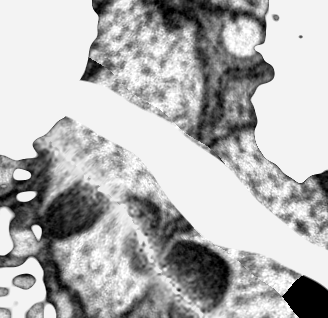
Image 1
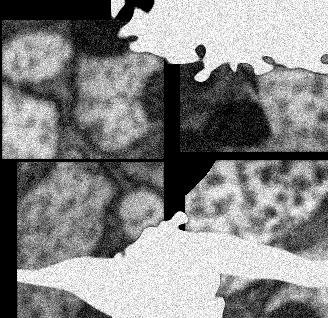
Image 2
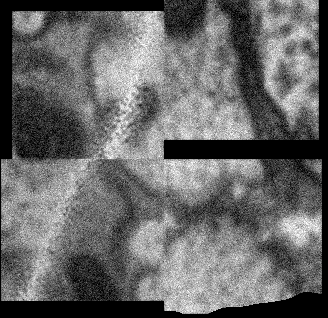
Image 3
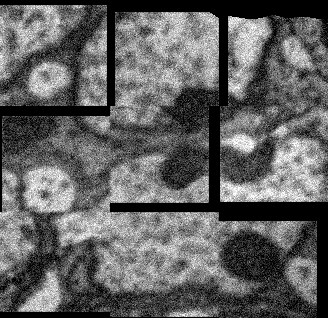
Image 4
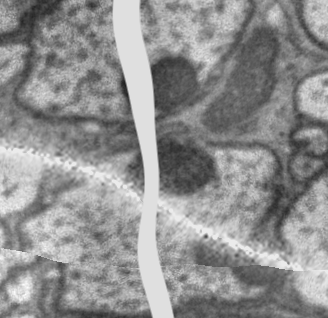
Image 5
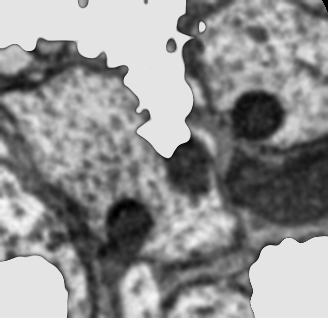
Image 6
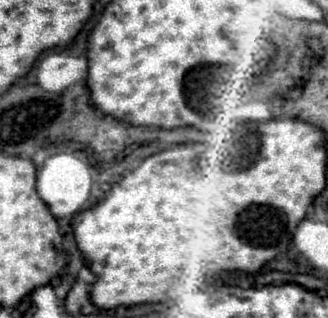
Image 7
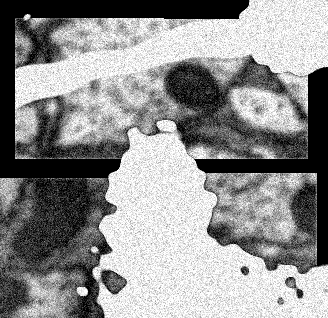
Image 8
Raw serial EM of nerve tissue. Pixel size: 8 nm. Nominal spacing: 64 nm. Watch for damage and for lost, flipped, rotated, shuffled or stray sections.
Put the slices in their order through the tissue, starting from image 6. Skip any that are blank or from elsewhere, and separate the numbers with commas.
6, 8, 5, 2, 4, 7, 3, 1

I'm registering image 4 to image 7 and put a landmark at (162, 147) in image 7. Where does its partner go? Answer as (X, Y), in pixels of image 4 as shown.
(140, 150)

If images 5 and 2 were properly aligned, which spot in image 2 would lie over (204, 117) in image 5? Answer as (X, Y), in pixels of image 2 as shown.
(199, 122)

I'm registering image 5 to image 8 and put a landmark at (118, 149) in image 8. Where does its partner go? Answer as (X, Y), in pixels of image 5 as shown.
(115, 317)

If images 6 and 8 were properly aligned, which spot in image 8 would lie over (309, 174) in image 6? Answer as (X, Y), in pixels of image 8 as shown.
(48, 187)

